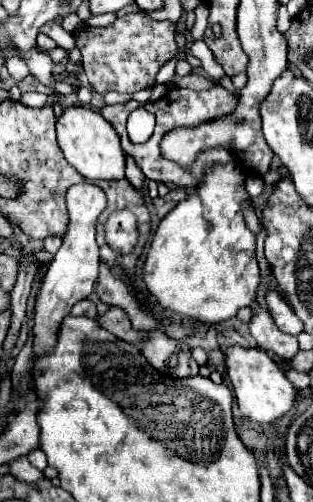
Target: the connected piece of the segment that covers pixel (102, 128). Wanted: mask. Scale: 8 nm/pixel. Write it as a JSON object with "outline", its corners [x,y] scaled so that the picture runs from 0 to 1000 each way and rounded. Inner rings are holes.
{"outline":[[[220,213],[201,221],[201,229],[182,237],[182,281],[188,281],[188,293],[208,309],[208,317],[278,357],[342,357],[342,361],[374,361],[374,357],[393,357],[399,353],[399,301],[387,297],[387,281],[380,281],[380,269],[374,261],[316,229],[304,225],[297,217],[284,213]]]}

